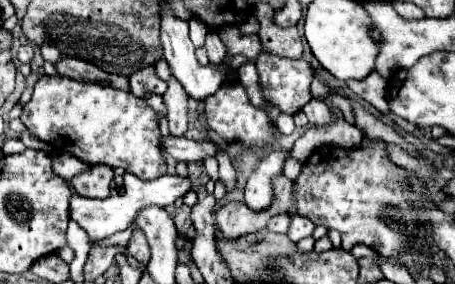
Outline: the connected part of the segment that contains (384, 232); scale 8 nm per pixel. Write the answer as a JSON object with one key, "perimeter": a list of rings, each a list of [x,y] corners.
{"perimeter":[[[383,142],[353,150],[319,146],[307,158],[295,182],[285,176],[275,180],[275,200],[271,208],[265,212],[253,212],[241,202],[229,202],[219,208],[217,226],[227,238],[239,238],[263,228],[271,216],[283,214],[295,204],[299,214],[313,220],[313,224],[325,224],[325,228],[339,230],[345,250],[355,244],[365,244],[387,258],[415,252],[425,242],[425,226],[417,220],[417,210],[411,206],[411,188],[403,178],[405,170],[387,158]]]}

